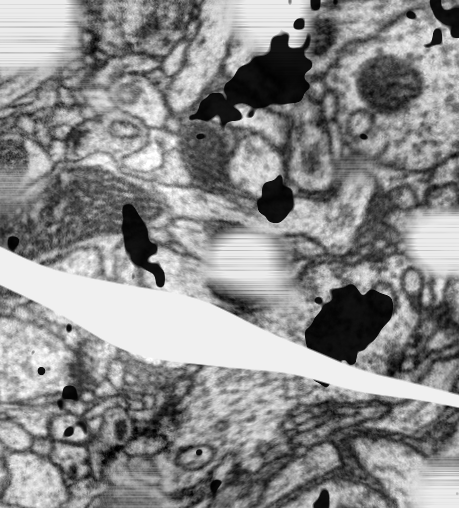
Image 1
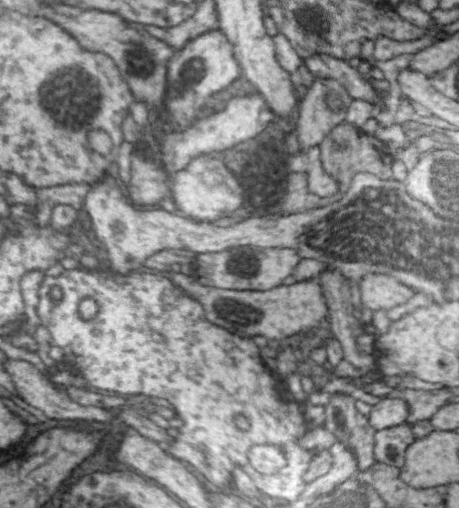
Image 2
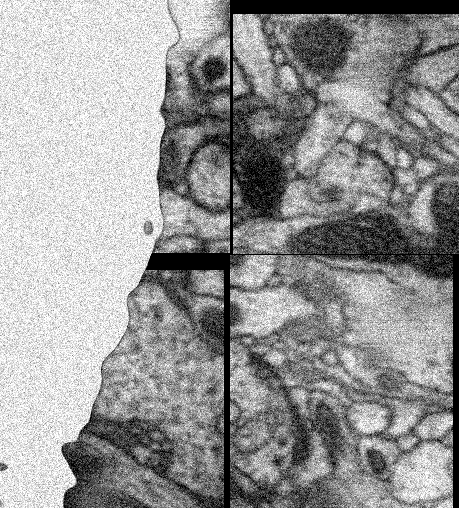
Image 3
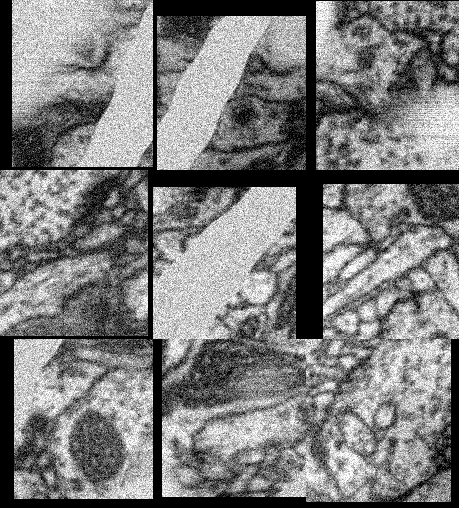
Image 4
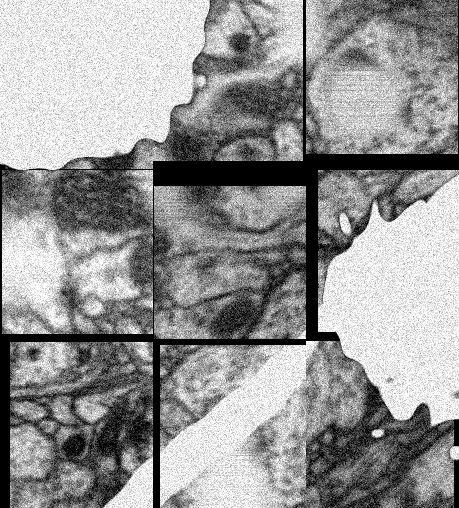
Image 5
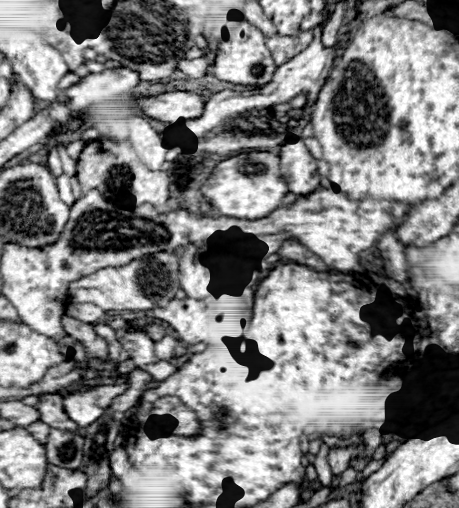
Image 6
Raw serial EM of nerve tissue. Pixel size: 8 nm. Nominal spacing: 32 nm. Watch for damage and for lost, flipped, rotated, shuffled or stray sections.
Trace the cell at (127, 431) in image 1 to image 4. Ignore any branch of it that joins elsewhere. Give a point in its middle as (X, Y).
(284, 310)

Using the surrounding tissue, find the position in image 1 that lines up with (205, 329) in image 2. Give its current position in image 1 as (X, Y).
(276, 316)

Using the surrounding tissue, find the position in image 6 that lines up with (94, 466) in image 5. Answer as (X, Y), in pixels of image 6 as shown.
(87, 471)

